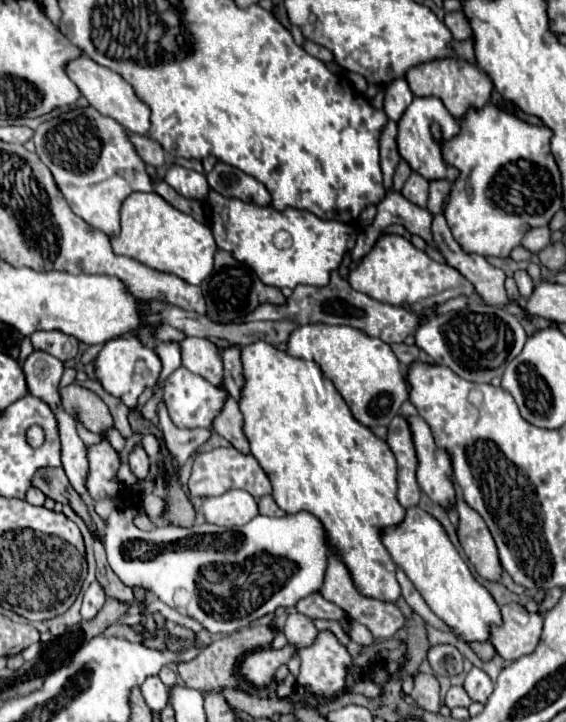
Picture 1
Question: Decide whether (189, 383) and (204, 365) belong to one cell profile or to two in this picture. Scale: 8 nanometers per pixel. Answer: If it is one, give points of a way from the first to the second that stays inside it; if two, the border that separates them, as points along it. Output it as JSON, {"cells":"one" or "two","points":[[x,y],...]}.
{"cells":"two","points":[[182,366],[185,366],[194,374],[199,374],[202,378],[208,380],[210,384],[224,389]]}

